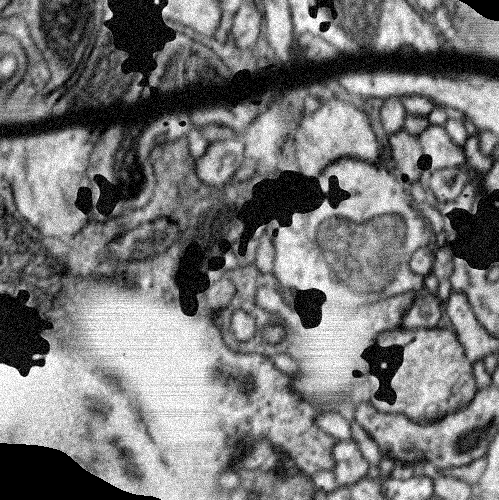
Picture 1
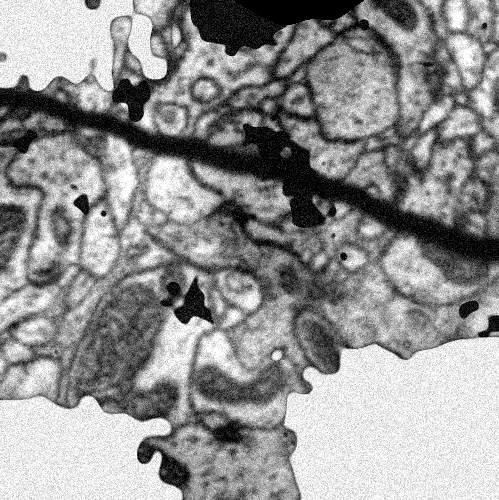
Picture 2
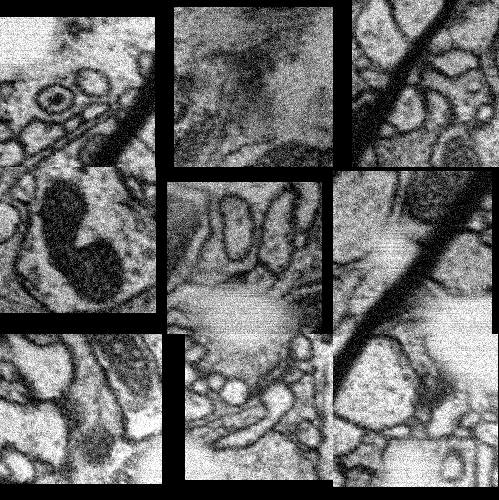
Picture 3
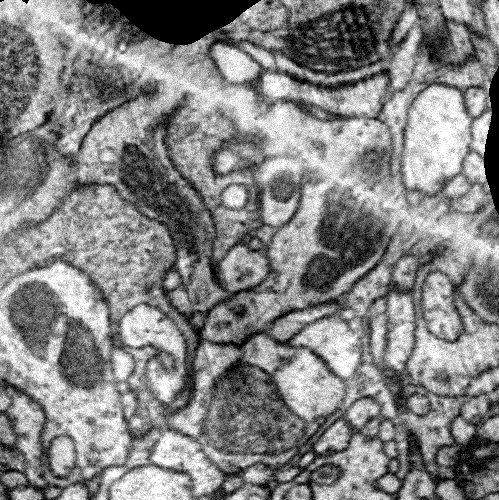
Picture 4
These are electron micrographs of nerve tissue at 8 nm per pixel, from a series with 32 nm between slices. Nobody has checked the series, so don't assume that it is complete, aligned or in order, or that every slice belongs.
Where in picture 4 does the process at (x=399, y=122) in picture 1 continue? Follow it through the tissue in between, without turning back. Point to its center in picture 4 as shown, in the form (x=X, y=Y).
(x=360, y=410)

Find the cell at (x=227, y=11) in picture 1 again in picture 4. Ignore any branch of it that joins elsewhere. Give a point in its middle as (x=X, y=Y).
(x=457, y=186)

